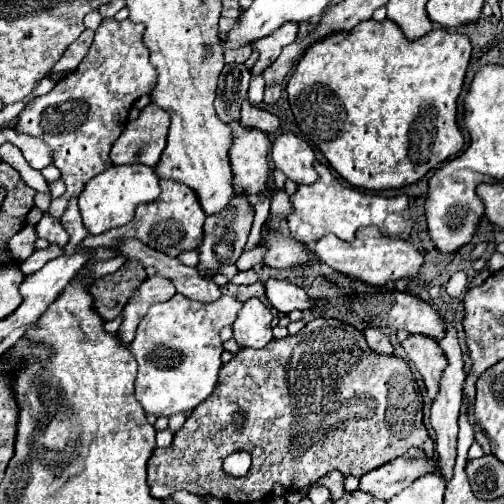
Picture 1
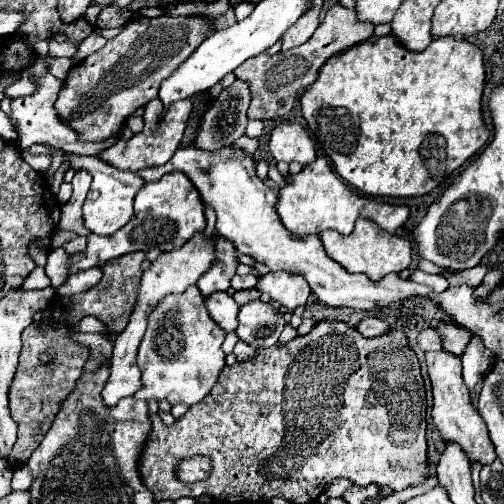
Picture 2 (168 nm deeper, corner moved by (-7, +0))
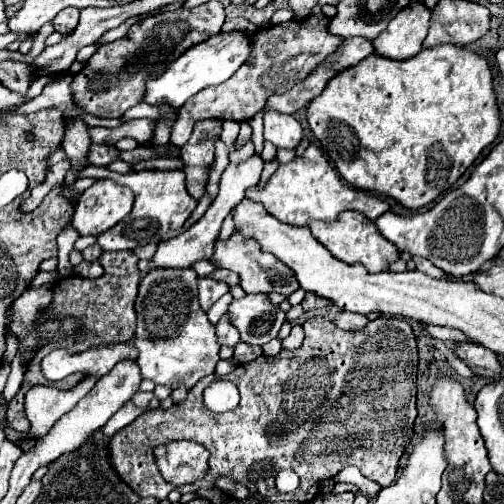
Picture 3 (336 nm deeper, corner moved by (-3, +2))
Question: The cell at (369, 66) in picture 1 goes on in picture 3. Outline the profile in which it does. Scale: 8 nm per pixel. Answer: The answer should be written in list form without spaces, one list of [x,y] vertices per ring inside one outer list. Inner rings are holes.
[[[459,46],[423,48],[411,60],[387,60],[383,56],[371,54],[363,62],[359,62],[357,66],[341,72],[339,76],[335,76],[327,84],[327,88],[323,90],[323,94],[317,96],[309,104],[309,108],[307,108],[307,120],[309,120],[309,126],[311,126],[313,134],[315,134],[315,138],[321,142],[325,154],[333,160],[335,168],[339,170],[339,174],[351,186],[355,186],[359,190],[373,192],[373,194],[385,194],[385,196],[397,200],[401,206],[405,206],[409,210],[423,208],[429,202],[433,202],[435,198],[439,198],[443,192],[451,190],[453,184],[463,176],[463,172],[479,158],[479,154],[483,152],[483,148],[487,148],[491,142],[495,142],[495,138],[499,136],[499,130],[501,130],[501,116],[499,116],[499,108],[497,108],[497,98],[495,98],[495,92],[493,92],[493,76],[491,76],[489,64],[481,56],[477,56],[475,52],[471,52],[467,48],[459,48]]]

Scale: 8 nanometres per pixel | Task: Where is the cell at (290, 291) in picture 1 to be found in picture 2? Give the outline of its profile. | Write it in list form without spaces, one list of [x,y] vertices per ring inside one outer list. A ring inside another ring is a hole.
[[[285,270],[269,272],[269,274],[261,276],[257,282],[257,290],[269,294],[271,300],[281,302],[281,306],[285,306],[287,310],[295,310],[297,306],[307,304],[307,298],[311,292],[311,288],[303,280],[303,276],[291,274]]]

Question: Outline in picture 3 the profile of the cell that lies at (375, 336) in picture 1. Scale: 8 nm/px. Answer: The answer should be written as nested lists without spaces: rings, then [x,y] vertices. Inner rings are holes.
[[[339,312],[337,318],[333,320],[335,326],[339,326],[341,330],[361,330],[367,324],[367,316],[363,314],[347,314],[347,312]]]

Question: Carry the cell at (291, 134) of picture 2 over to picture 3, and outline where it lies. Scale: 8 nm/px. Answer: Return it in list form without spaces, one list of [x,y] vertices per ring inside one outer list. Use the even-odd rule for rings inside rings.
[[[267,110],[263,114],[265,122],[265,140],[273,142],[277,148],[297,148],[303,138],[301,124],[289,116],[275,110]]]

